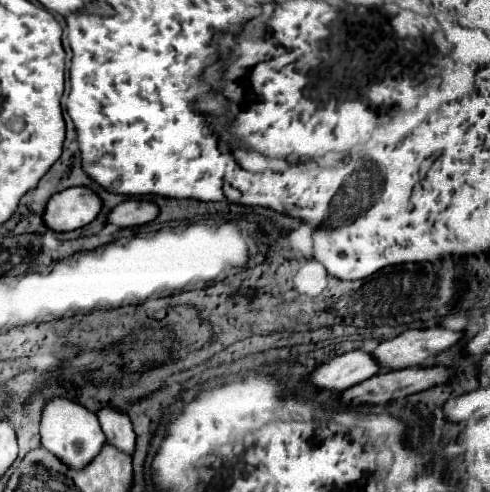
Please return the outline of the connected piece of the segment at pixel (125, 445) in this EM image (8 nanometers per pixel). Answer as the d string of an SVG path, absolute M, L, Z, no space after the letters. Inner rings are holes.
M103 408L97 414L103 434L107 438L107 444L115 446L117 450L123 450L125 454L135 452L135 432L131 428L131 420L127 414L117 412L113 408Z

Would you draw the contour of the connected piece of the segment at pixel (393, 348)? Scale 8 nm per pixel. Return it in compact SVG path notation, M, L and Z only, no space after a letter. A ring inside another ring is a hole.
M423 328L423 330L405 330L393 340L379 342L371 354L383 370L399 368L417 368L427 364L439 352L447 350L461 338L461 332L441 330L441 328Z

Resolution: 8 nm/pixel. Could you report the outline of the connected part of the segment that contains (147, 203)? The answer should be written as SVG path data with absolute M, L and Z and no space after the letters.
M125 200L113 208L113 212L107 216L107 222L117 228L139 226L153 222L159 212L161 208L153 200Z

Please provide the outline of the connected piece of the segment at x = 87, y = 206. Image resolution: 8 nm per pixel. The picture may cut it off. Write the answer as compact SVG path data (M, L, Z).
M77 186L55 194L45 208L45 224L57 232L69 232L87 226L103 210L103 200L89 188Z

